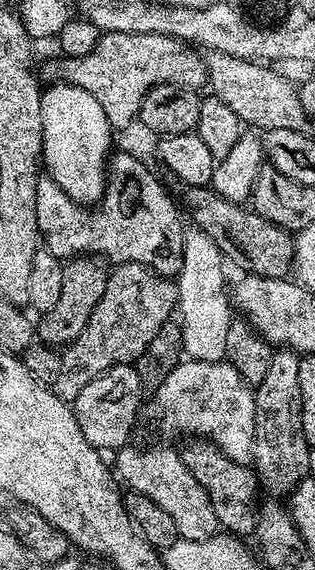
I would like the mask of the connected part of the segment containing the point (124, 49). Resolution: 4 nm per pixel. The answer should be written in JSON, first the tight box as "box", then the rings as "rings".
{"box":[41,32,207,131],"rings":[[[113,32],[112,34],[100,33],[98,40],[89,52],[76,54],[74,56],[58,56],[52,62],[47,62],[41,70],[41,78],[47,84],[66,84],[85,88],[97,104],[101,104],[101,112],[109,120],[109,124],[116,131],[123,130],[132,121],[139,117],[139,109],[145,100],[145,96],[155,86],[161,84],[173,84],[174,86],[184,86],[186,90],[198,91],[199,86],[206,87],[207,64],[204,55],[196,49],[194,45],[184,44],[177,38],[170,38],[164,34],[130,34],[129,32]]]}

